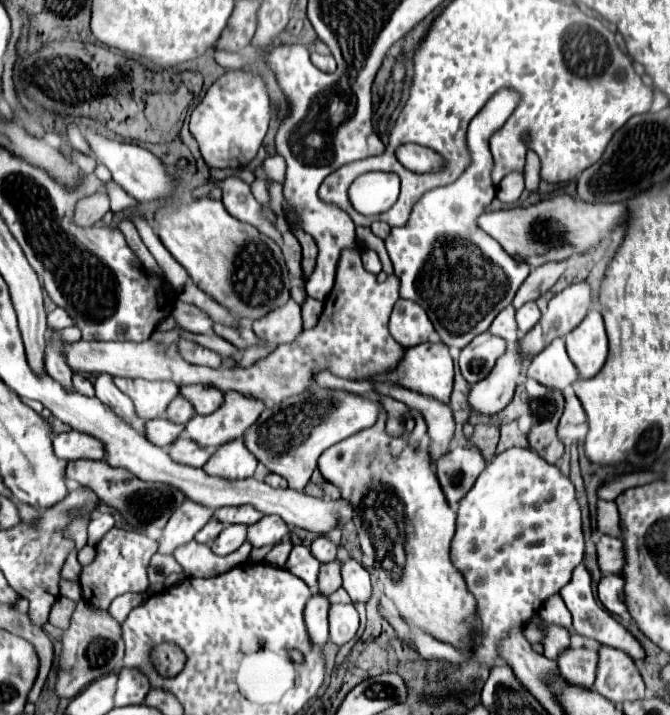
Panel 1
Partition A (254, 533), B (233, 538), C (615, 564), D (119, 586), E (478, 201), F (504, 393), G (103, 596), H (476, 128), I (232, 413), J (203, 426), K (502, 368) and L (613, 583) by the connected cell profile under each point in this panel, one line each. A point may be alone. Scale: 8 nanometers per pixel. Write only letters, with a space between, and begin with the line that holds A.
A
B
C
D G
E H
F K
I J
L

